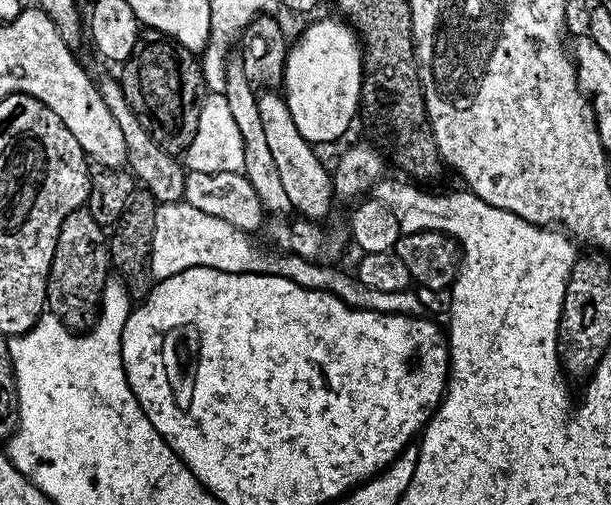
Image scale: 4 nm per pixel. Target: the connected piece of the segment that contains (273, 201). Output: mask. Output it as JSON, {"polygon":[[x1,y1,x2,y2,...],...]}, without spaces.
{"polygon":[[231,58,227,61,227,81,223,96,229,102,229,110,233,113,233,119,237,122,237,130,241,130,241,142,245,142,245,166,242,173,247,176,257,192,257,198,263,206,264,213,275,215,275,218,283,218,286,212,292,211,289,197,285,195,281,177,277,175,277,166,273,163,273,153,269,151,269,145,265,139,265,129,261,126,261,114,257,114,257,102,259,97,256,89,245,78,243,61,239,58]]}

